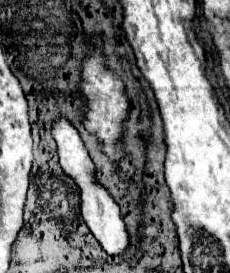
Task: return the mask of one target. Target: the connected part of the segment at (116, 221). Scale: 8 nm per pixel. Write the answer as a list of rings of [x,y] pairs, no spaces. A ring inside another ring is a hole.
[[[60,115],[52,121],[52,137],[58,145],[58,159],[60,159],[60,167],[62,167],[64,175],[70,177],[80,189],[80,209],[82,209],[82,219],[84,219],[86,227],[100,241],[100,245],[106,253],[110,253],[110,255],[124,253],[128,247],[128,233],[126,233],[126,225],[122,221],[120,205],[114,201],[110,191],[98,181],[94,161],[90,159],[88,149],[82,141],[78,129],[70,123],[70,119],[66,115]]]

